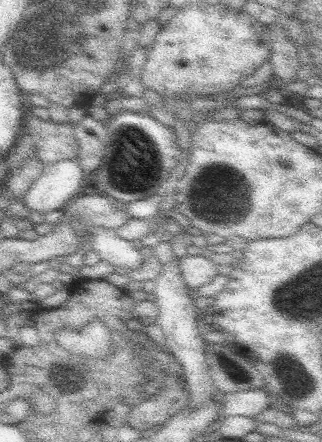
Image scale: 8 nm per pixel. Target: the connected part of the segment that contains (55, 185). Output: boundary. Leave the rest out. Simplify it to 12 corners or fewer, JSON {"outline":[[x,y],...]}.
{"outline":[[78,159],[45,165],[22,196],[45,216],[87,181]]}

